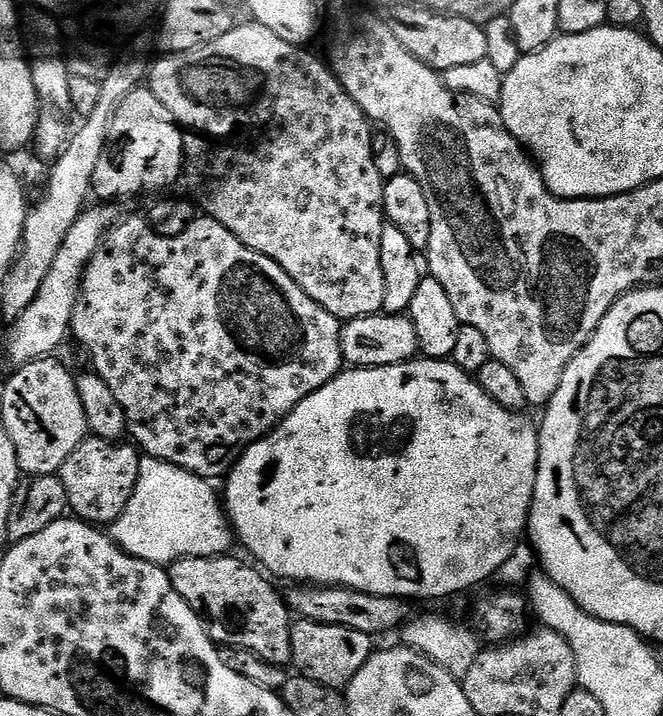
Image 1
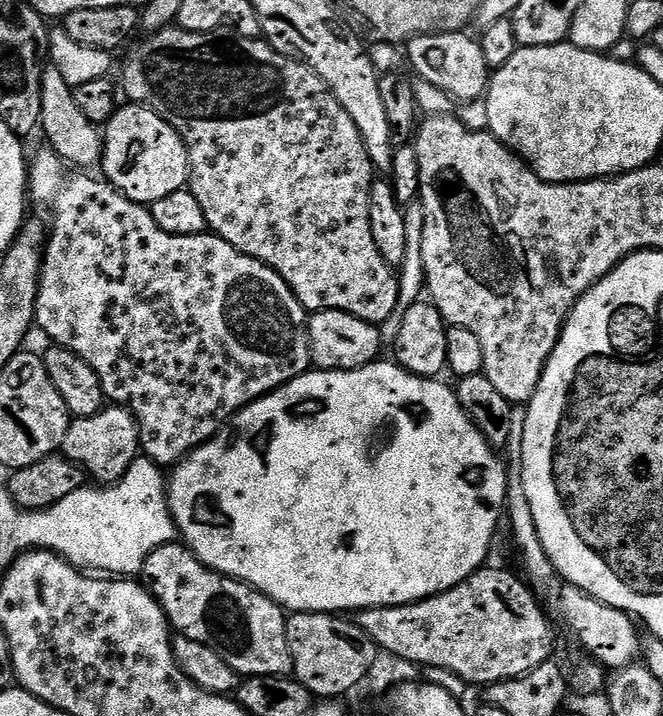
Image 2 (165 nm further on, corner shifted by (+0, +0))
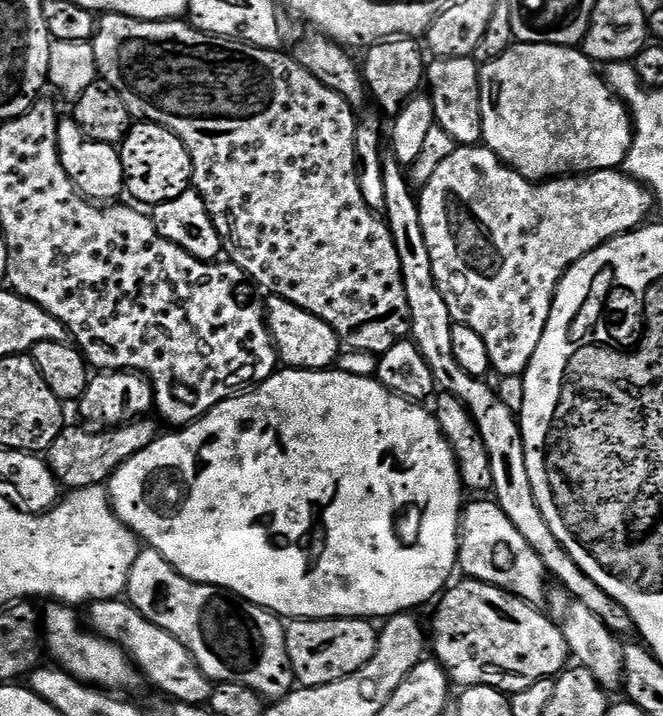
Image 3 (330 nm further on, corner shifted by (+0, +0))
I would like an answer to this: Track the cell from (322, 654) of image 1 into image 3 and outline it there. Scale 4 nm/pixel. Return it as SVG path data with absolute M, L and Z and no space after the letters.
M340 616L337 620L288 620L286 650L290 654L290 666L301 688L326 686L362 670L370 658L374 658L378 628L371 619Z

